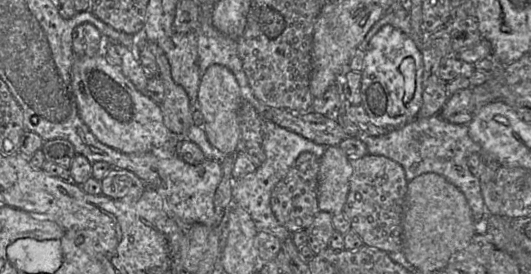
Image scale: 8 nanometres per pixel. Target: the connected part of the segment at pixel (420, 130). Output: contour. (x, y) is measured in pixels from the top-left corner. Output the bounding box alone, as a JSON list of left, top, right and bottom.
[360,114,486,223]

